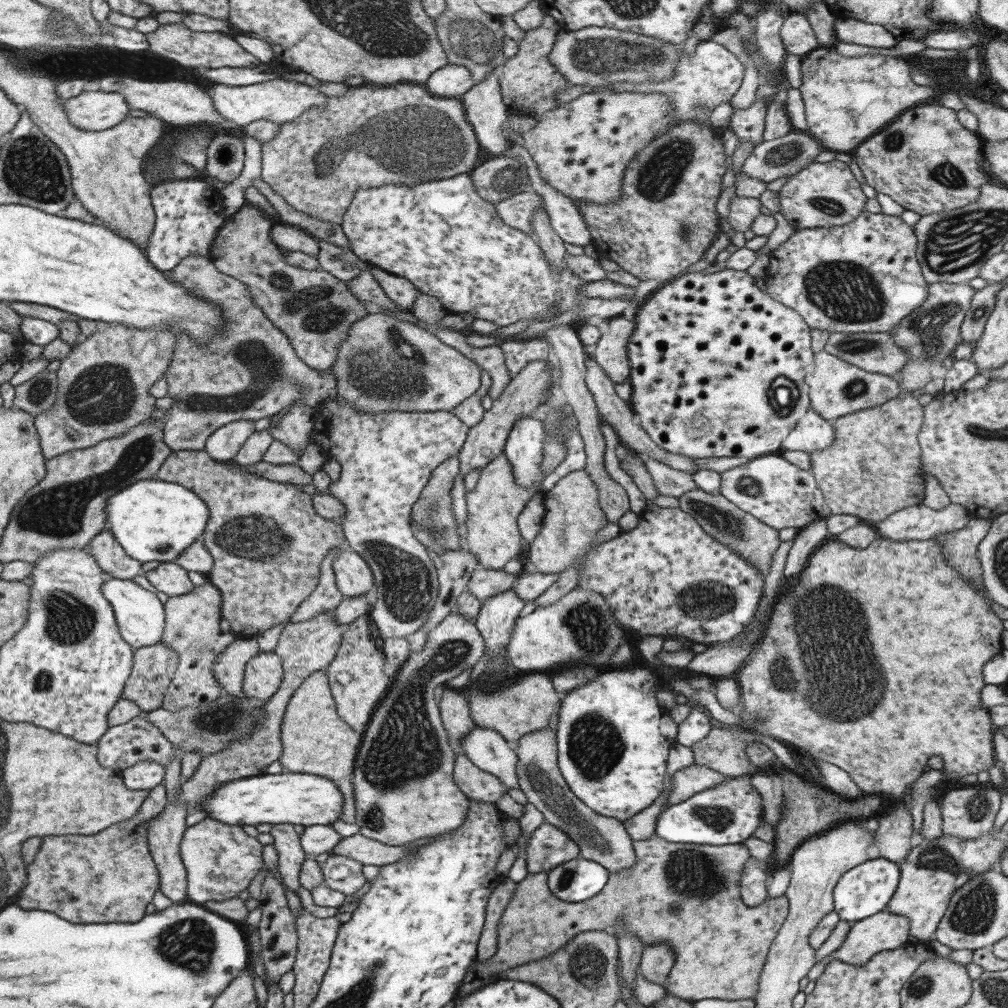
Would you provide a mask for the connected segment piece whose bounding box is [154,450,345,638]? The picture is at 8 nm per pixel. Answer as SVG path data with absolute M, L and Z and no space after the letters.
M204 450L171 451L171 454L169 454L165 462L161 464L161 467L154 478L183 485L183 488L190 489L197 495L197 497L199 497L199 499L201 499L201 501L203 501L205 507L207 507L208 517L205 526L203 527L201 541L207 549L207 552L212 556L213 567L206 577L207 580L210 583L213 583L213 586L220 592L220 616L223 620L229 622L230 633L236 638L258 636L264 630L269 630L269 628L281 624L281 622L287 623L290 616L295 612L295 609L309 596L309 592L318 583L320 564L323 561L323 557L326 556L326 552L331 547L345 544L340 523L335 523L319 516L313 509L313 505L311 505L311 496L304 494L302 490L299 490L299 485L289 484L287 482L275 482L273 480L265 480L262 477L255 477L253 473L249 473L247 466L239 466L233 462L215 461L208 457Z

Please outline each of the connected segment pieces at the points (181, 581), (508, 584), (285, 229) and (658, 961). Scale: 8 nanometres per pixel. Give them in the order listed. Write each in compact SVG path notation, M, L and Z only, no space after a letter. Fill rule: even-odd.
M173 562L160 563L154 570L145 572L144 577L155 590L168 597L184 595L193 588L187 572Z
M477 568L466 584L466 591L482 601L512 588L516 577L502 570Z
M278 222L271 225L270 238L283 251L299 251L309 256L317 256L316 239L300 228Z
M649 944L643 948L638 969L645 980L663 986L673 963L673 952L667 944Z

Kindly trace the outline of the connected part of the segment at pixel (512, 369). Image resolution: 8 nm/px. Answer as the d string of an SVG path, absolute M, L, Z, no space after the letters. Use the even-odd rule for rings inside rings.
M542 336L532 339L506 339L499 347L504 356L504 365L508 377L513 378L528 362L532 360L547 361L549 356L548 342Z

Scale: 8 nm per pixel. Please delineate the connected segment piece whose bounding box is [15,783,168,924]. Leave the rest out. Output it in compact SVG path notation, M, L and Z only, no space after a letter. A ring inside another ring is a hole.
M163 783L151 788L139 810L129 820L117 822L97 834L49 835L42 837L34 859L26 867L26 880L15 897L17 907L25 910L45 910L59 916L62 920L77 924L108 924L112 921L133 924L144 916L144 909L151 902L158 888L158 870L148 851L146 822L168 802Z

